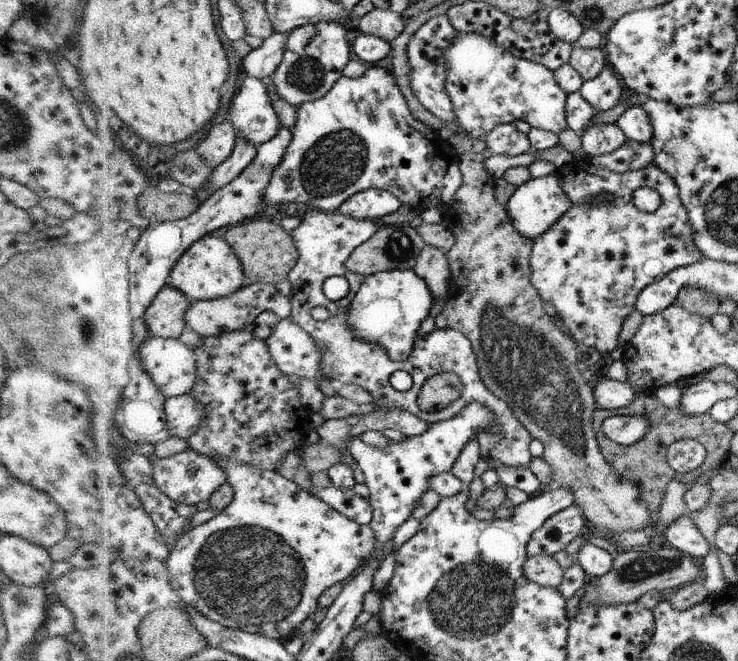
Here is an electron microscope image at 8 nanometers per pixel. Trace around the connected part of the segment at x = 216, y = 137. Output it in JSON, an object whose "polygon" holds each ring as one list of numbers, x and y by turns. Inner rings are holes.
{"polygon":[[226,119,214,126,208,136,204,140,200,140,200,144,195,148,198,149,208,166,216,169,232,156,238,137,237,130,232,126,232,121]]}

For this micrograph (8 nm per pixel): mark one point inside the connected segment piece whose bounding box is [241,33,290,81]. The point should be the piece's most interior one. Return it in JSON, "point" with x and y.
{"point":[263,62]}

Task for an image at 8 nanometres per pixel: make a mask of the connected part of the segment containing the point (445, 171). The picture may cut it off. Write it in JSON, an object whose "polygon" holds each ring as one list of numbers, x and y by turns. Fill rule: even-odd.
{"polygon":[[388,63,369,64,357,78,342,76,326,98,306,102,299,111,292,146,286,160,276,168,272,184,266,190,266,207,303,202,314,209,337,212,354,194,382,189,397,195,420,214,433,206,449,204,463,185,459,169,461,157,450,144,446,144,446,140,440,140,436,130,412,116]]}

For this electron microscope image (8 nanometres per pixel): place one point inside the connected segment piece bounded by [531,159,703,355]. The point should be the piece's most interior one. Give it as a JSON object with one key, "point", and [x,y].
{"point":[591,265]}

